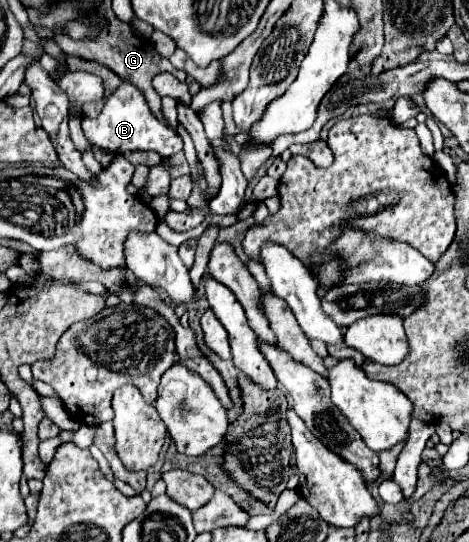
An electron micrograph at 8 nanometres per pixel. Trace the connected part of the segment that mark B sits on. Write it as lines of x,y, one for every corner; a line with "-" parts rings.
128,81
106,99
102,113
96,119
82,117
82,129
92,145
102,147
114,155
120,151
156,151
162,157
172,157
182,151
182,139
152,115
144,95

